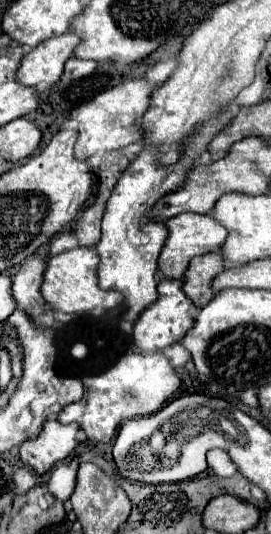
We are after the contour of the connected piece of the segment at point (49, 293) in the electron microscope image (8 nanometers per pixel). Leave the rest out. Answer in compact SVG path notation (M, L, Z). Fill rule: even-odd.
M76 247L64 251L48 261L44 281L42 281L42 297L54 311L76 314L78 316L102 317L108 309L114 309L122 303L122 295L116 291L102 291L98 287L98 253L88 247Z

